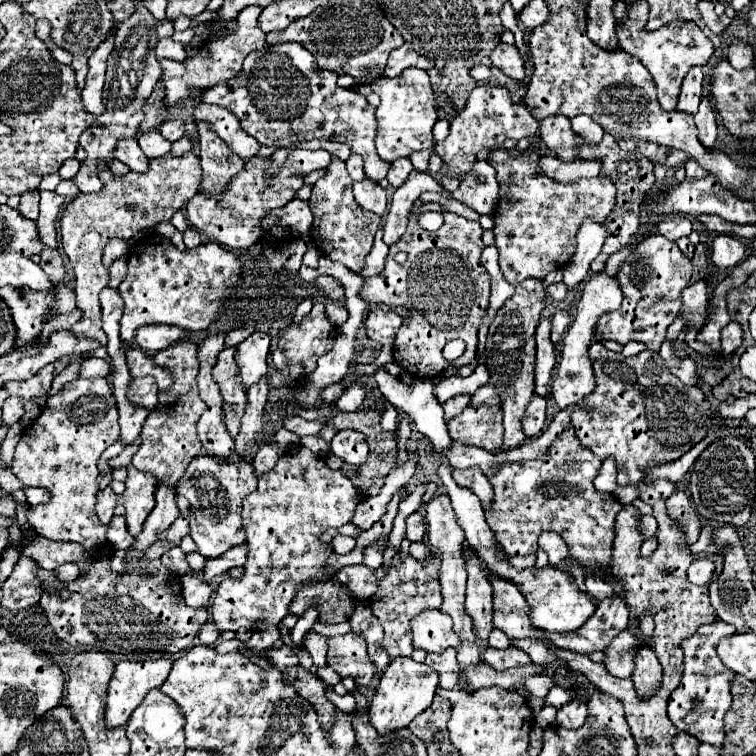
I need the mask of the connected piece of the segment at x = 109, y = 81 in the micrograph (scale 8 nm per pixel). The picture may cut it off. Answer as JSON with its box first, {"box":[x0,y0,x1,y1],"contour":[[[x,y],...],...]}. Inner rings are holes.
{"box":[73,8,161,192],"contour":[[[137,8],[133,16],[129,16],[125,22],[119,24],[115,32],[115,46],[107,60],[107,78],[103,86],[103,104],[105,114],[99,116],[83,134],[81,134],[81,146],[87,150],[89,158],[81,164],[79,172],[75,174],[73,182],[79,188],[79,192],[99,192],[101,180],[97,176],[97,162],[113,160],[113,150],[119,138],[123,136],[137,136],[143,106],[145,100],[151,96],[157,80],[161,78],[161,66],[155,56],[155,44],[157,44],[156,20],[147,8]]]}

